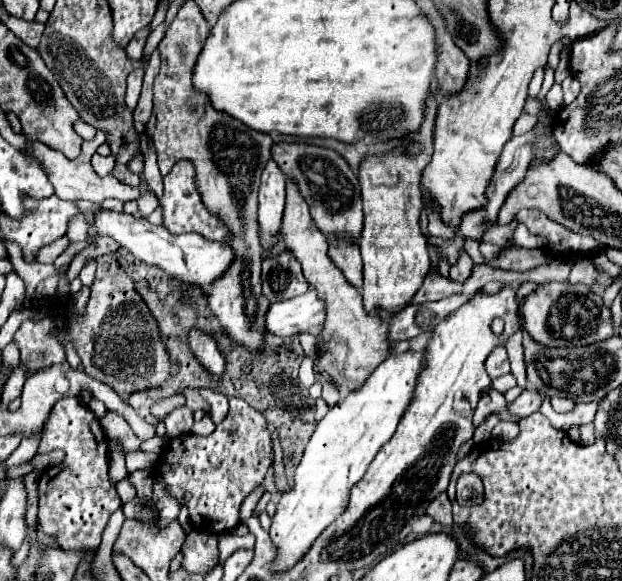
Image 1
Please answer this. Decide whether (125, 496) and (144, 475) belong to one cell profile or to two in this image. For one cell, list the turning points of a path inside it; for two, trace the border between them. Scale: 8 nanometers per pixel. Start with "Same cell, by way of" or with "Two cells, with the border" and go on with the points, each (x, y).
Two cells, with the border (127, 478), (128, 482), (130, 482), (130, 484), (132, 484), (132, 486), (136, 488), (137, 496)

